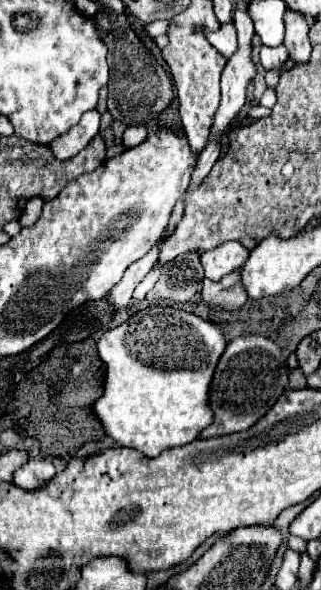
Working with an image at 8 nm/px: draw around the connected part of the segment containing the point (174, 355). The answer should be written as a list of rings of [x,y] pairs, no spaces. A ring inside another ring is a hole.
[[[151,307],[135,313],[127,323],[105,331],[97,343],[99,357],[107,365],[107,375],[105,393],[95,401],[93,413],[103,423],[107,435],[111,435],[121,447],[137,449],[145,453],[145,457],[157,457],[169,447],[195,441],[199,433],[213,423],[209,385],[225,345],[227,341],[217,325],[183,309]]]

